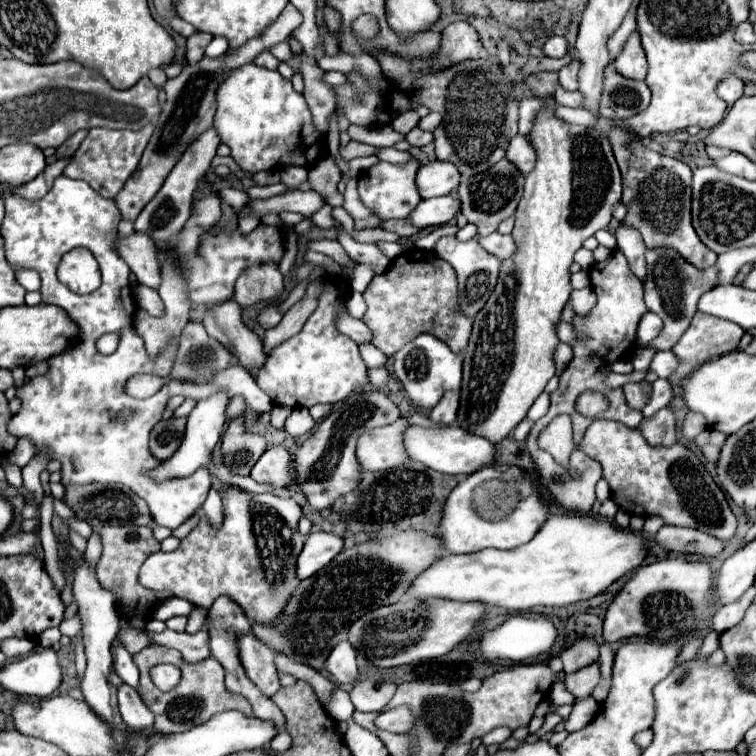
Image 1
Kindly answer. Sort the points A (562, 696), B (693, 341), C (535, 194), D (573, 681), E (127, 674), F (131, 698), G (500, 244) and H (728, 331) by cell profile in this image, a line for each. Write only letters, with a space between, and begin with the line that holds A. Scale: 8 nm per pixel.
A
B H
C
D
E
F
G

